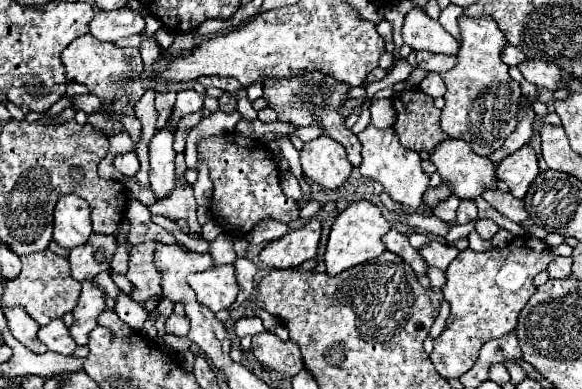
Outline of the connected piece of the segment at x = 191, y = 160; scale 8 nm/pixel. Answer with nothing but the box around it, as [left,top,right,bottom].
[185,111,241,169]

